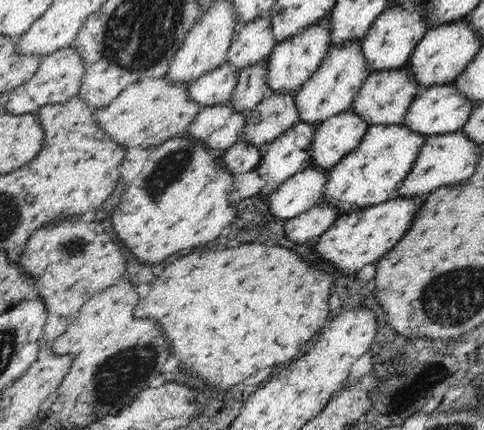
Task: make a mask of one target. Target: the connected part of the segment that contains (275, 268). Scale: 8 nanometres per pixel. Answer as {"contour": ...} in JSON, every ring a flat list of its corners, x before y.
{"contour":[[250,242,238,248,190,252,168,264,156,278,151,282,148,295,137,304,135,314,160,322,176,354,182,358,182,366,186,366,190,374,200,376,206,390,226,390,242,384,261,369,283,367,292,362,299,355,301,345,325,327,330,312,330,270,278,244]]}

